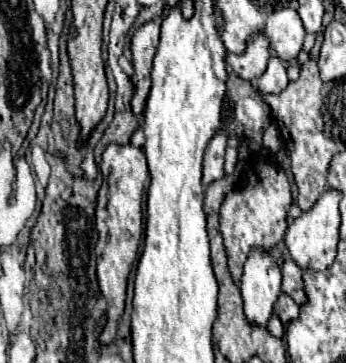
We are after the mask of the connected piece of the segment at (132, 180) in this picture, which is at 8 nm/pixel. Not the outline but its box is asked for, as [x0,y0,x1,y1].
[96,145,148,345]

